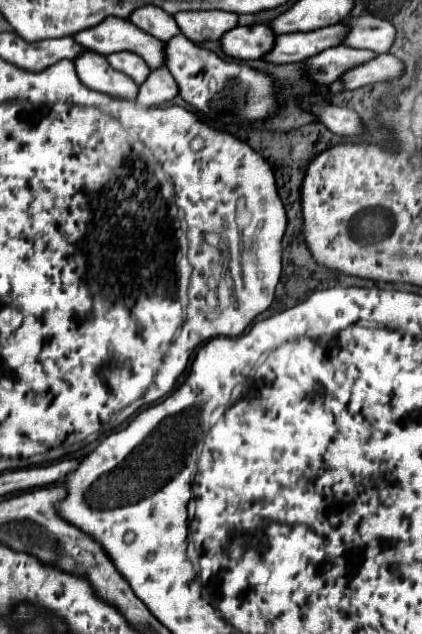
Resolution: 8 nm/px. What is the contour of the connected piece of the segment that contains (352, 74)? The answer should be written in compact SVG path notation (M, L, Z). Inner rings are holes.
M379 54L373 62L361 64L349 72L345 72L341 76L341 82L345 84L347 90L355 90L367 84L375 84L375 82L391 82L401 78L405 72L405 64L403 60L399 60L397 56L391 54Z

